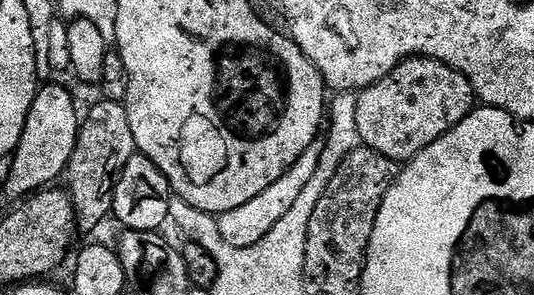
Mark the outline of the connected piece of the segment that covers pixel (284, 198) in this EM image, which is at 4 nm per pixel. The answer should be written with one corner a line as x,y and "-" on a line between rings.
317,138
313,144
306,146
302,158
298,158
298,162
294,162
294,166
290,166
290,170
286,170
286,174
282,174
278,182
266,186
266,190
262,190
258,198
250,198
250,202
246,202
246,206
238,206
238,210
219,213
220,233
227,244
235,248
245,248
266,238
266,234
270,234
270,230
274,230
274,226
278,226
278,222
282,222
282,218
290,214
290,210
298,202
298,194
302,194
302,190
306,190
306,182
314,178
314,170
318,170
318,158
322,158
323,149
323,139

